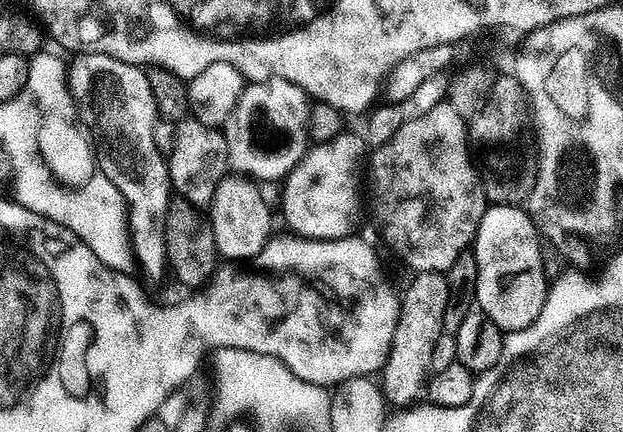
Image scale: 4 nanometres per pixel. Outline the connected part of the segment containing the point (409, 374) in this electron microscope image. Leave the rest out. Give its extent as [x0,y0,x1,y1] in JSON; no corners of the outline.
[380,272,450,406]

